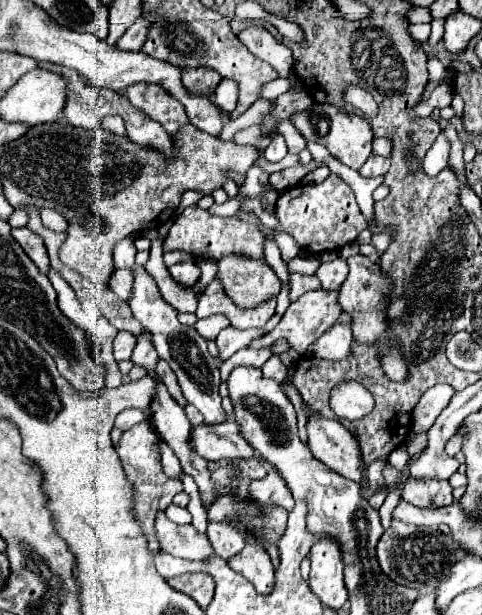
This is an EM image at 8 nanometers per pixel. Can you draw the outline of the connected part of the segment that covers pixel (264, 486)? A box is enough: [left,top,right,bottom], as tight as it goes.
[248,468,294,512]

